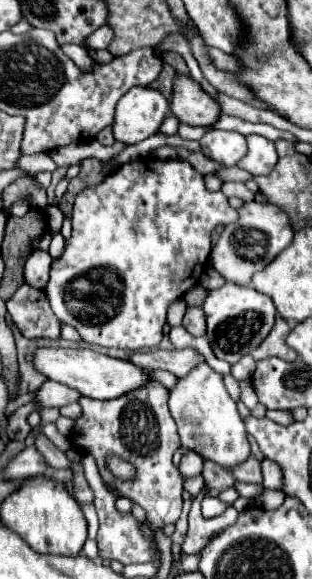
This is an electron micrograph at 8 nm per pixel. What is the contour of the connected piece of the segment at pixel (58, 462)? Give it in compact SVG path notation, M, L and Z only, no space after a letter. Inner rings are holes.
M39 434L35 446L39 448L39 452L47 458L47 462L53 466L53 468L63 468L63 470L73 470L73 462L69 460L69 456L61 450L57 450L43 434Z

